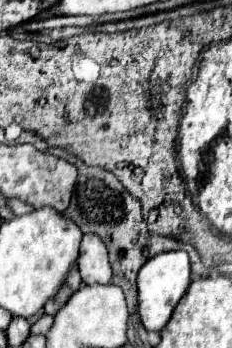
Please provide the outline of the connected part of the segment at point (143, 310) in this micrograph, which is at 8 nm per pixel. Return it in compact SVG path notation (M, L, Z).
M183 249L157 253L157 257L151 257L143 263L143 267L137 273L137 289L139 289L139 319L147 331L161 331L167 325L173 309L185 295L189 283L191 283L189 257Z

